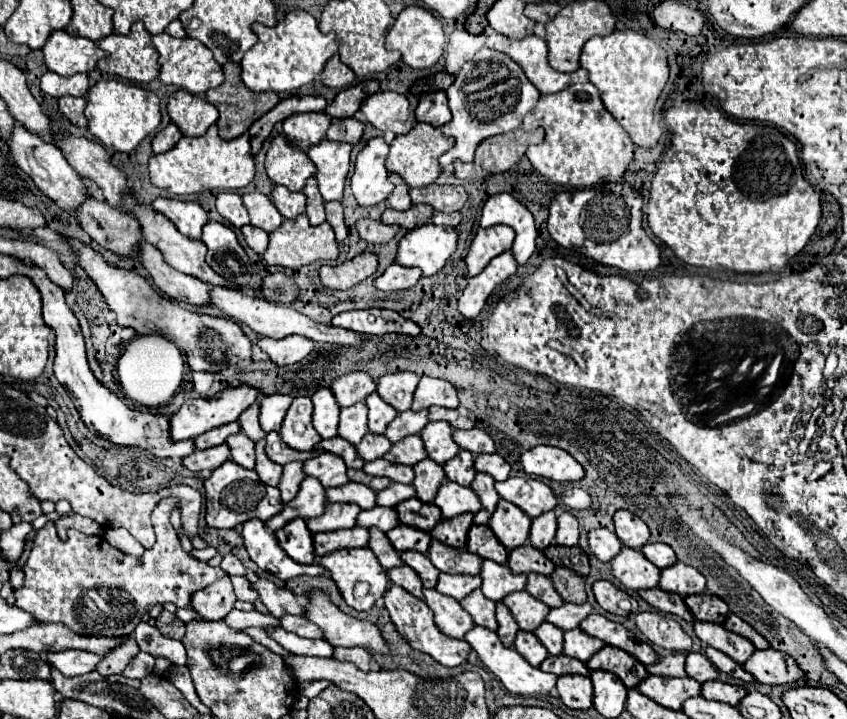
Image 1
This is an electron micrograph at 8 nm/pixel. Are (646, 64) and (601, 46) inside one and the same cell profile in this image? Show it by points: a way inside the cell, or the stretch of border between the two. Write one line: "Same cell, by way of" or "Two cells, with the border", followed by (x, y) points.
Same cell, by way of (646, 68), (623, 60)

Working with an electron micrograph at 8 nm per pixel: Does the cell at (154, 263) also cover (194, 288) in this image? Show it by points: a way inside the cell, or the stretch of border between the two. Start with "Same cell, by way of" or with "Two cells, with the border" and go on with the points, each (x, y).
Same cell, by way of (173, 279)

